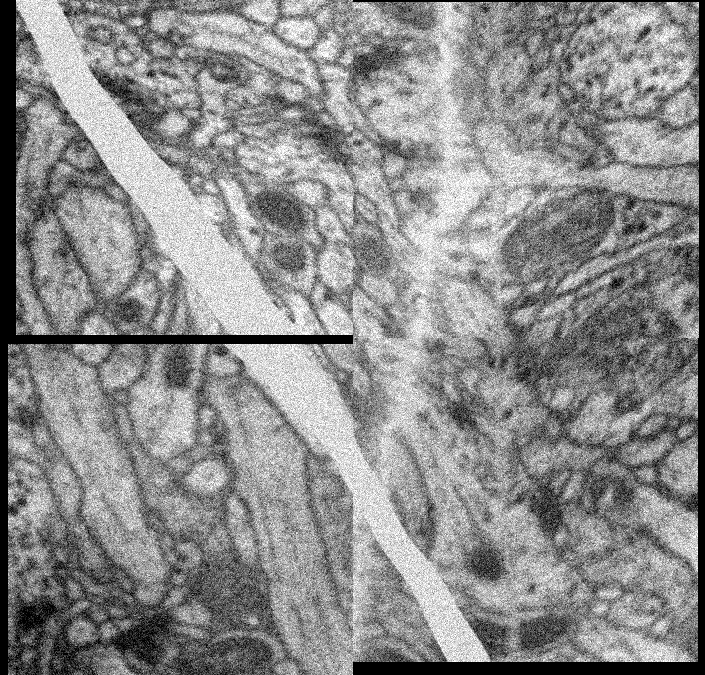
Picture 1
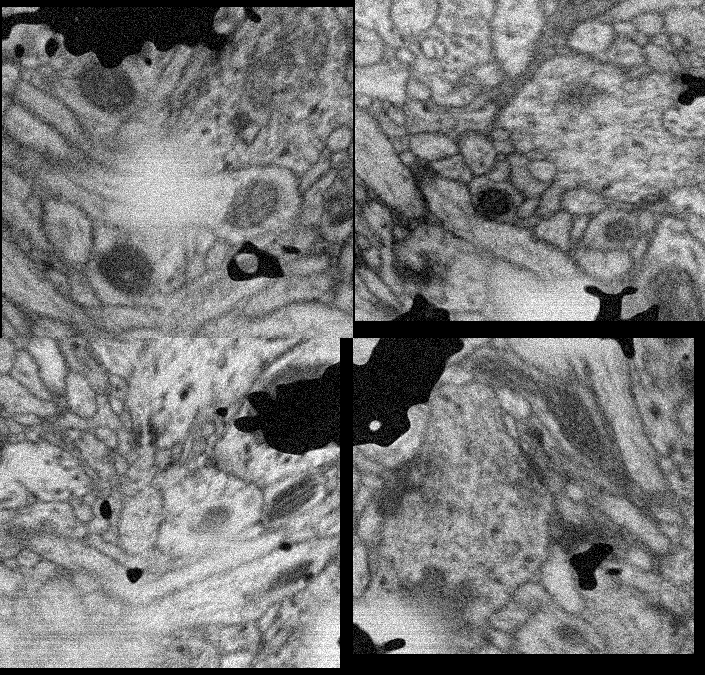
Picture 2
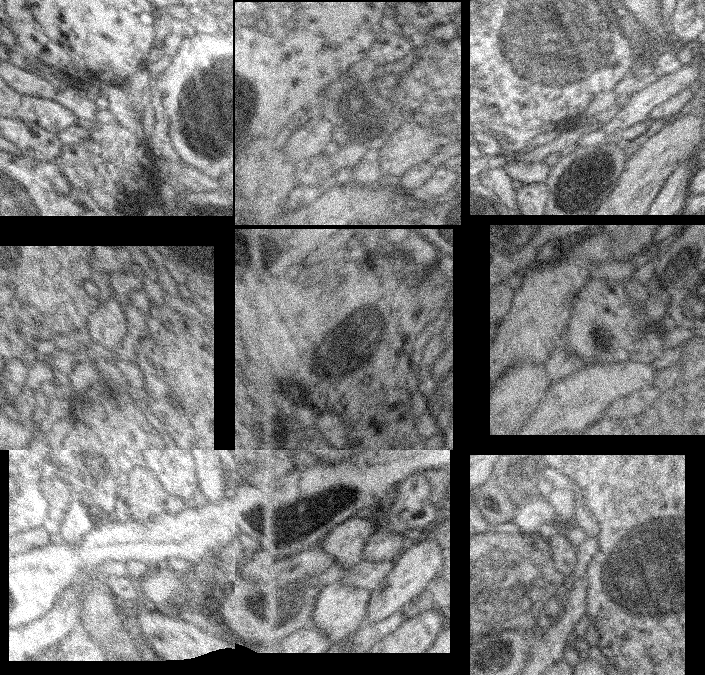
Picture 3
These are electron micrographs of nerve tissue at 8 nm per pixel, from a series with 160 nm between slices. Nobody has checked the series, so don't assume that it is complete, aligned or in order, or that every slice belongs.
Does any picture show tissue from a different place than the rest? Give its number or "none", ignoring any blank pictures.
none

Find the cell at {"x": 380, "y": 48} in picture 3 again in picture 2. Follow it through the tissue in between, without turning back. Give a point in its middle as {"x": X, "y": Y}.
{"x": 31, "y": 474}

